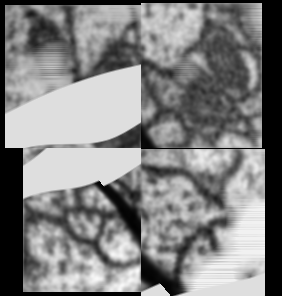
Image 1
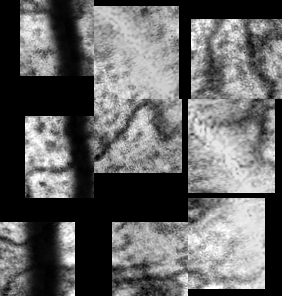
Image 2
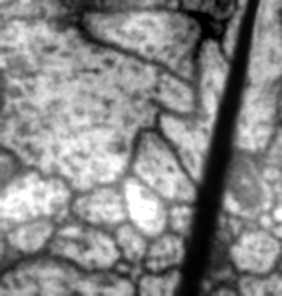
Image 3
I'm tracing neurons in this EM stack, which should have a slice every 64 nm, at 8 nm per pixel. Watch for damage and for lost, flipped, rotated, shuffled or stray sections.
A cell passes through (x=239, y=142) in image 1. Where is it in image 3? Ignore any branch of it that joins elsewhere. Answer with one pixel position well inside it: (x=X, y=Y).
(x=254, y=254)

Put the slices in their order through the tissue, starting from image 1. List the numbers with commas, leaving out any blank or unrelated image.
1, 2, 3

